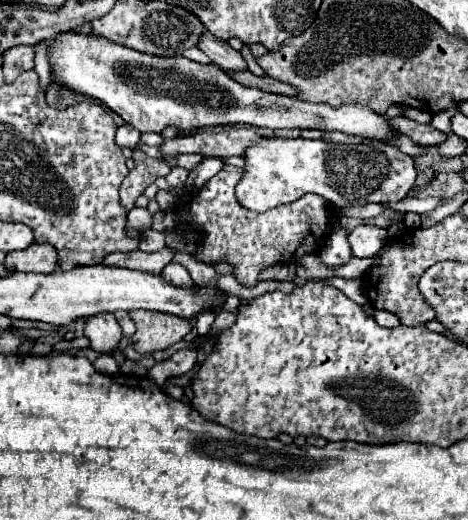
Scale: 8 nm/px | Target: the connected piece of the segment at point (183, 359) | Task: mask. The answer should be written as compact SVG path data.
M183 348L179 352L175 352L169 360L165 362L159 362L155 364L147 376L157 384L157 386L163 386L165 384L165 378L171 378L171 376L183 376L187 372L191 372L191 368L197 364L197 352L193 348Z

